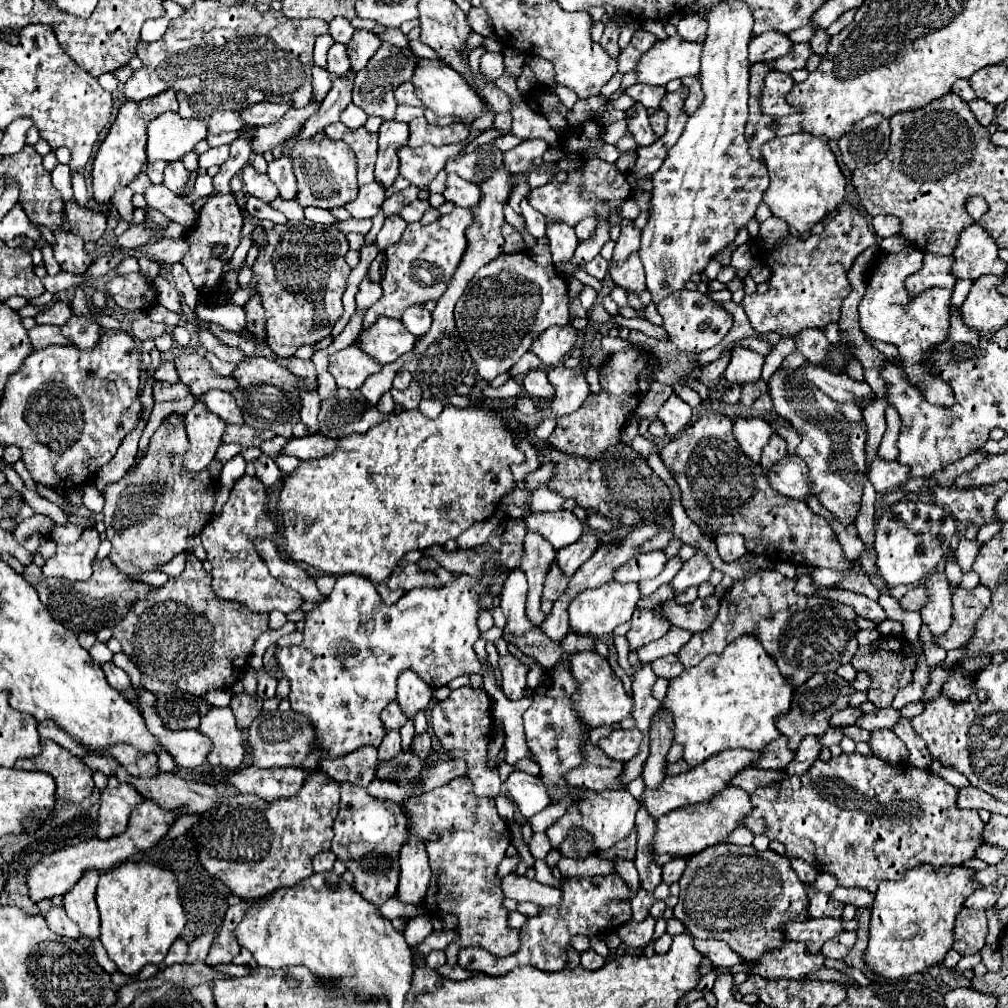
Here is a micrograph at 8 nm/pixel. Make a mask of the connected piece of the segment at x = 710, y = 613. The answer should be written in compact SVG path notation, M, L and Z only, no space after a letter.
M716 596L708 598L696 598L688 606L680 606L674 600L668 600L660 606L662 614L670 620L670 624L690 630L690 632L704 632L704 628L710 628L712 620L716 620L716 612L720 608L720 600Z

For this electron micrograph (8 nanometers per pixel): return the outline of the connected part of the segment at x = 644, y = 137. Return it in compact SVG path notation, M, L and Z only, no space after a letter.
M634 104L634 114L628 118L628 130L632 132L638 146L650 146L658 140L656 134L652 132L650 116L648 116L646 108L640 104Z

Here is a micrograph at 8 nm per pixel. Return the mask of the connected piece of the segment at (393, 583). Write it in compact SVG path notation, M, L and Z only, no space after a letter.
M408 562L406 566L396 566L392 576L388 578L390 590L412 590L422 586L440 586L440 582L434 578L432 572L418 572L414 562Z

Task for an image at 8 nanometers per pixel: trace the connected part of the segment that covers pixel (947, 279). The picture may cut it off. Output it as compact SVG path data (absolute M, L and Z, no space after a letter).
M926 252L922 270L914 276L908 276L906 288L910 296L916 296L940 284L946 284L948 290L952 290L956 284L956 278L952 276L952 256L932 256L932 252Z

